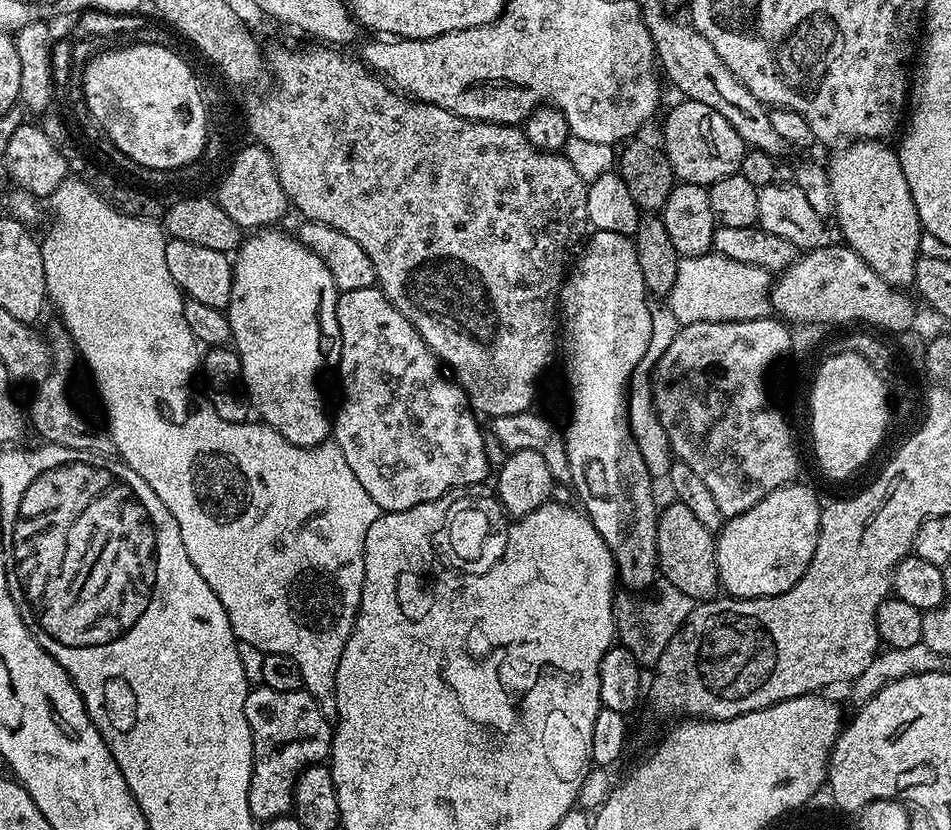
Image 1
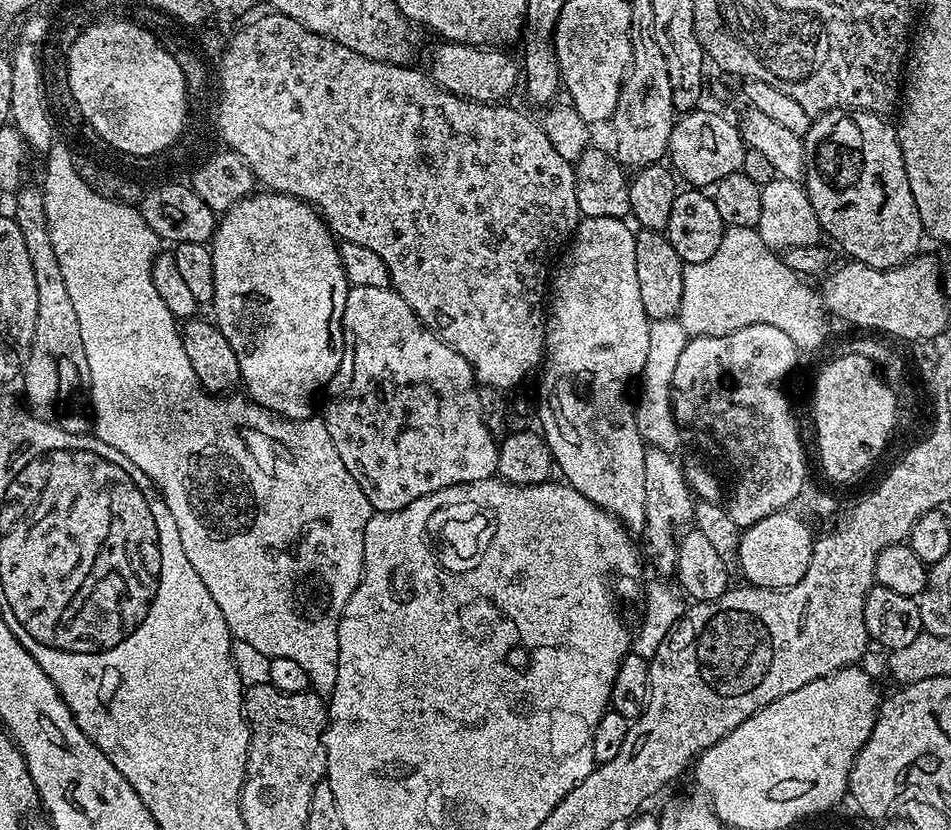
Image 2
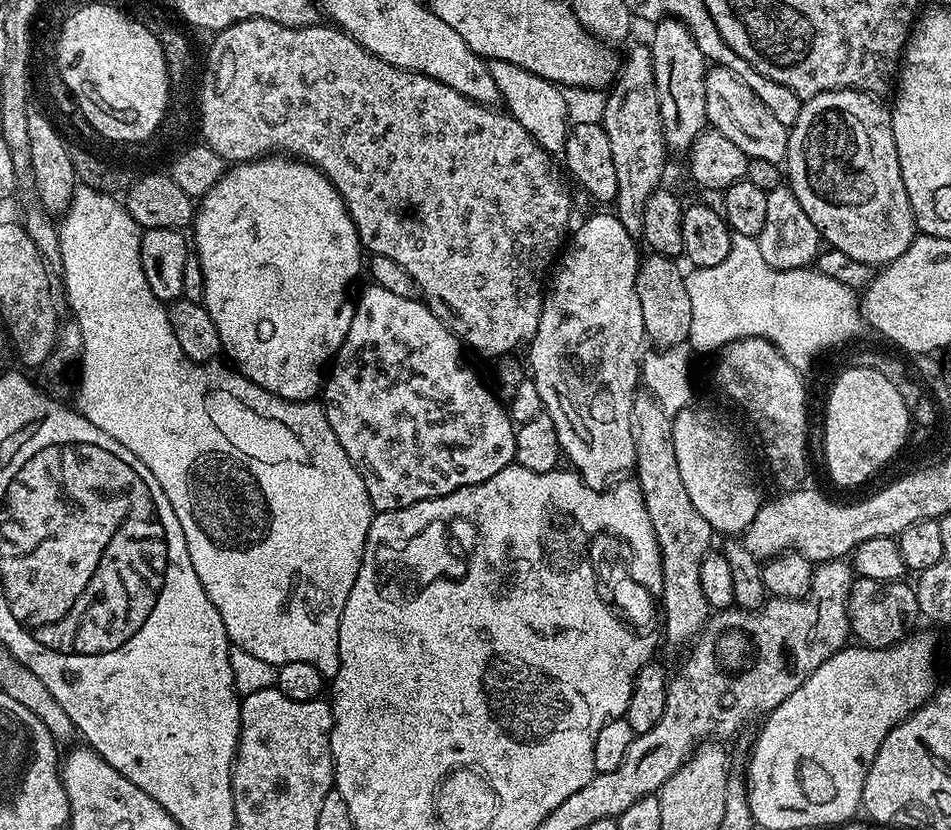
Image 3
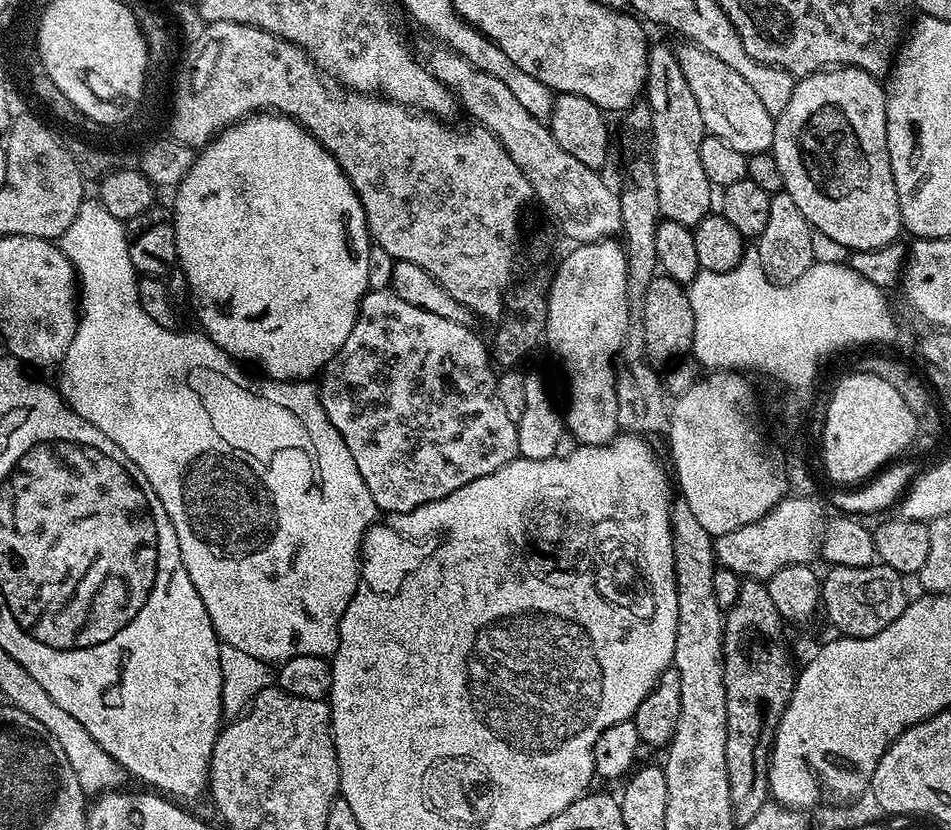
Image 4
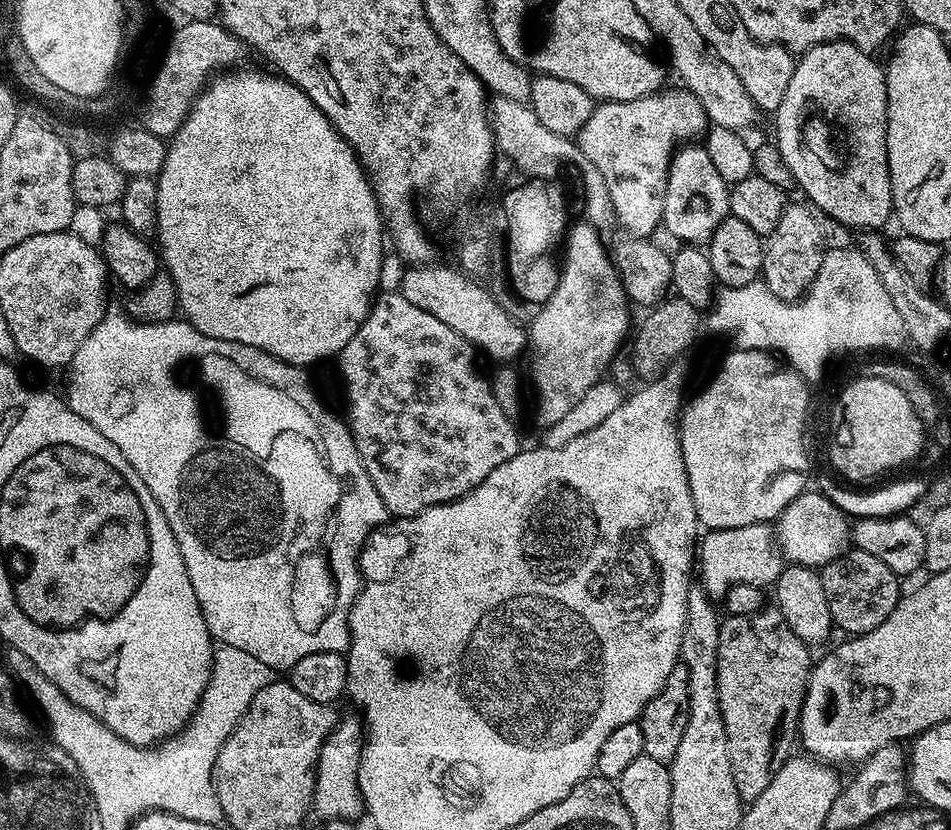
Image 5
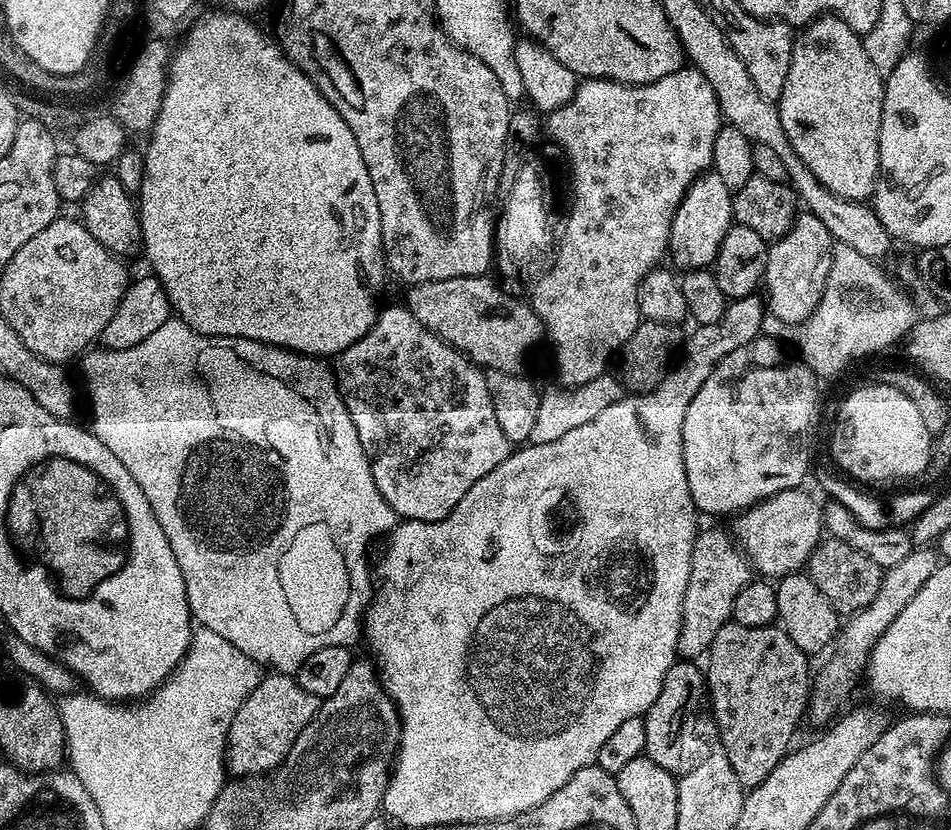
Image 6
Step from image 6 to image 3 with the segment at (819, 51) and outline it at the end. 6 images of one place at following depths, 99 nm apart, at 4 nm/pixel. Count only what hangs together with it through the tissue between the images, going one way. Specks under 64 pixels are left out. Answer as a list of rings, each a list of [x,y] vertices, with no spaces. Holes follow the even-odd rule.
[[[835,88],[803,101],[798,114],[798,122],[794,122],[791,128],[788,129],[788,159],[786,161],[787,187],[791,188],[794,198],[798,198],[798,206],[802,206],[802,210],[806,210],[807,216],[810,217],[810,222],[814,222],[814,226],[820,232],[821,237],[833,249],[850,255],[850,257],[857,259],[858,262],[871,266],[889,264],[902,254],[906,254],[910,242],[918,234],[916,219],[910,206],[910,198],[906,194],[906,186],[902,182],[902,170],[898,166],[898,146],[894,146],[892,114],[886,104],[884,108],[884,104],[880,100],[883,99],[877,98],[870,92],[861,92],[859,88]]]

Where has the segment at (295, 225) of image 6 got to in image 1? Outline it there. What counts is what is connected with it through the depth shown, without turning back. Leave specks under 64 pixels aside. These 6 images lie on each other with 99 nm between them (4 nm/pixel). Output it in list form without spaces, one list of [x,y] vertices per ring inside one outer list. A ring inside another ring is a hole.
[[[269,226],[251,233],[252,236],[241,243],[238,251],[234,256],[232,265],[232,289],[230,290],[230,298],[228,299],[228,307],[226,315],[229,320],[231,336],[231,347],[234,349],[236,356],[240,360],[238,375],[244,379],[244,384],[248,387],[247,399],[250,401],[251,407],[260,411],[259,419],[265,424],[269,424],[274,430],[278,430],[278,434],[282,434],[282,438],[286,438],[286,442],[290,442],[299,448],[315,448],[318,444],[323,444],[330,436],[330,412],[324,409],[324,400],[316,393],[316,371],[324,364],[324,359],[328,355],[337,351],[340,343],[340,327],[338,326],[338,314],[336,313],[336,297],[338,289],[334,278],[330,274],[330,270],[322,258],[318,258],[318,254],[314,254],[307,248],[301,240],[297,240],[295,235],[279,232],[279,227]]]

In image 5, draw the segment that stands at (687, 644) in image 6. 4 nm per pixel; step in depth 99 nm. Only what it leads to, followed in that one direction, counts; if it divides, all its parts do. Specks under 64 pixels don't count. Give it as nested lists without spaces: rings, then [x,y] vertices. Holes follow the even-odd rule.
[[[768,524],[713,528],[698,540],[698,584],[713,602],[723,601],[730,586],[735,584],[759,588],[775,585],[785,567],[786,561],[776,547],[773,529]]]

